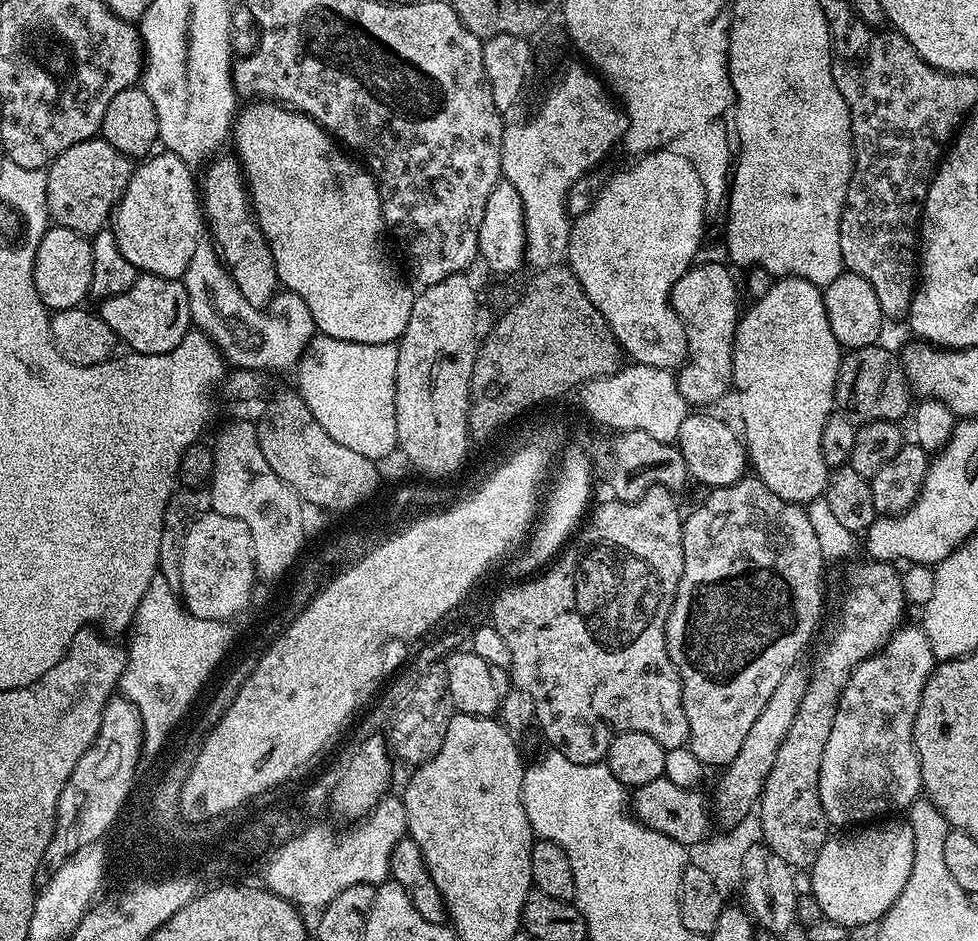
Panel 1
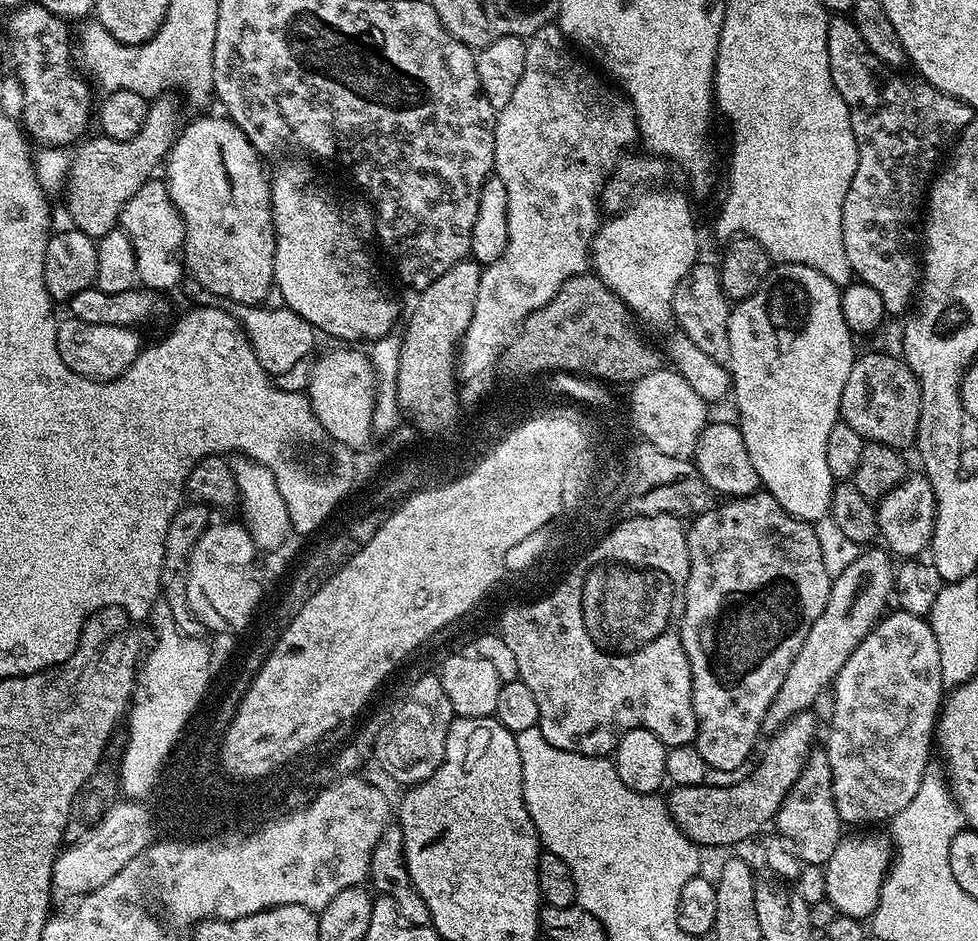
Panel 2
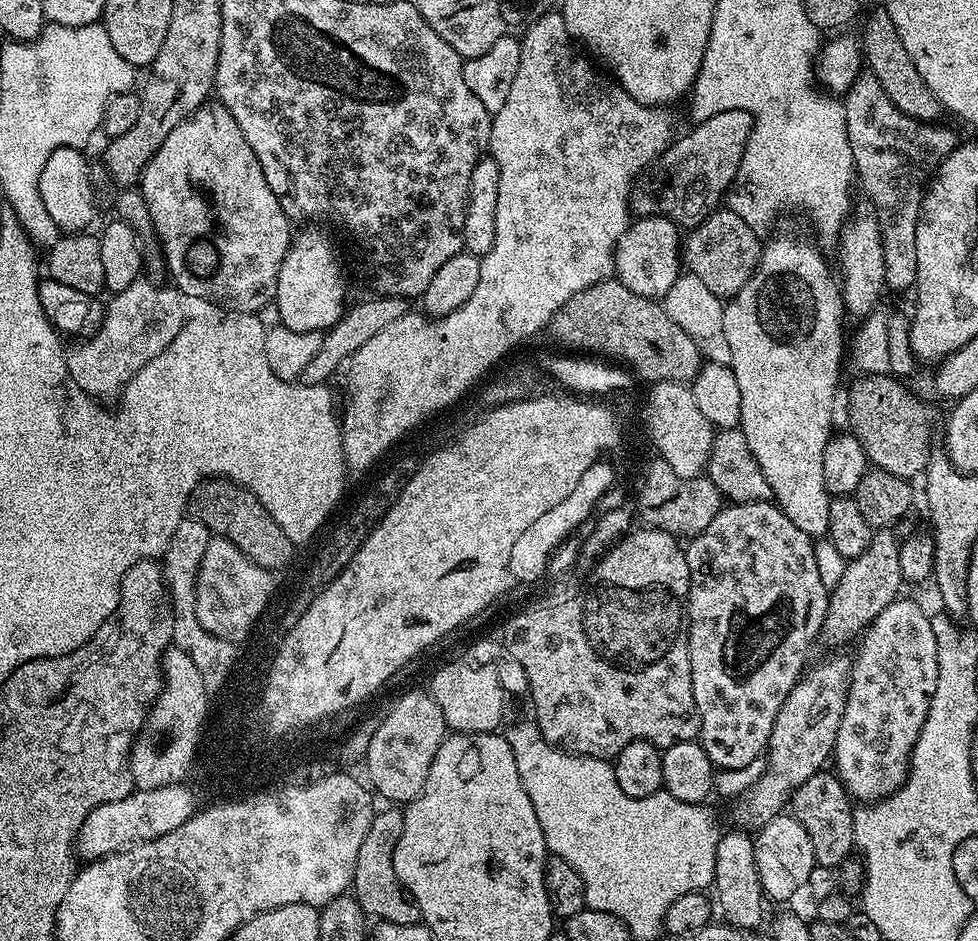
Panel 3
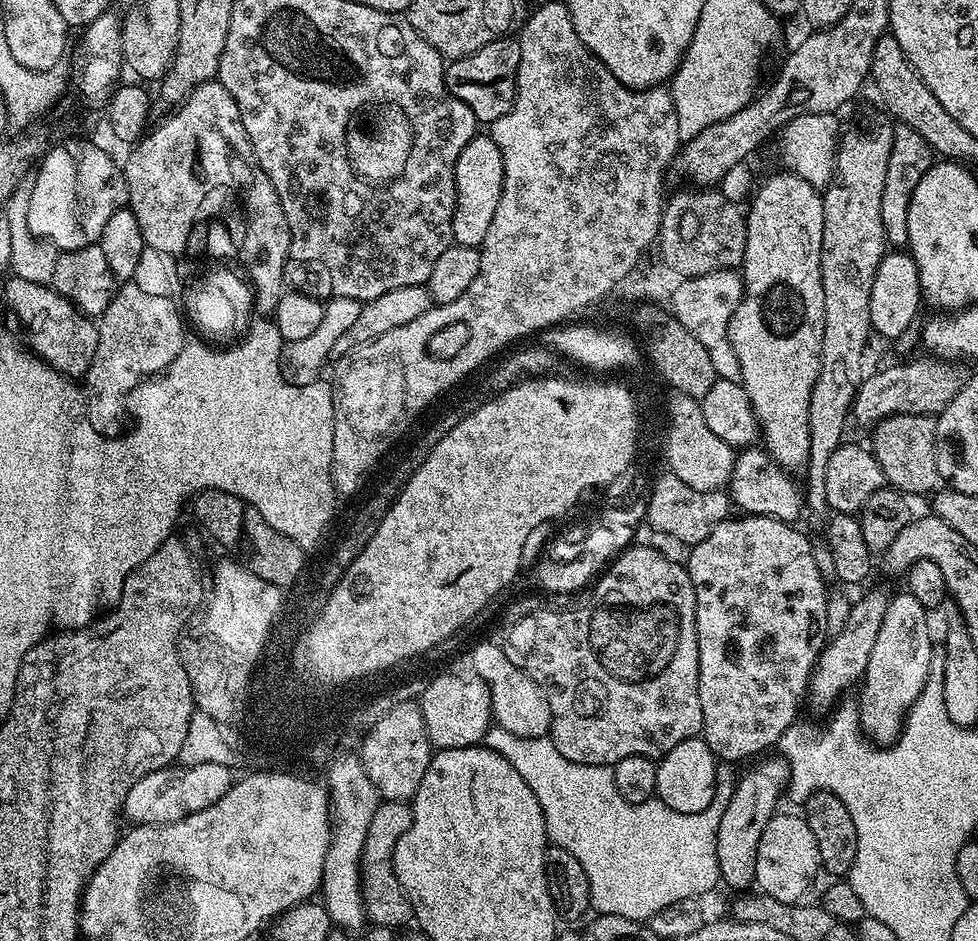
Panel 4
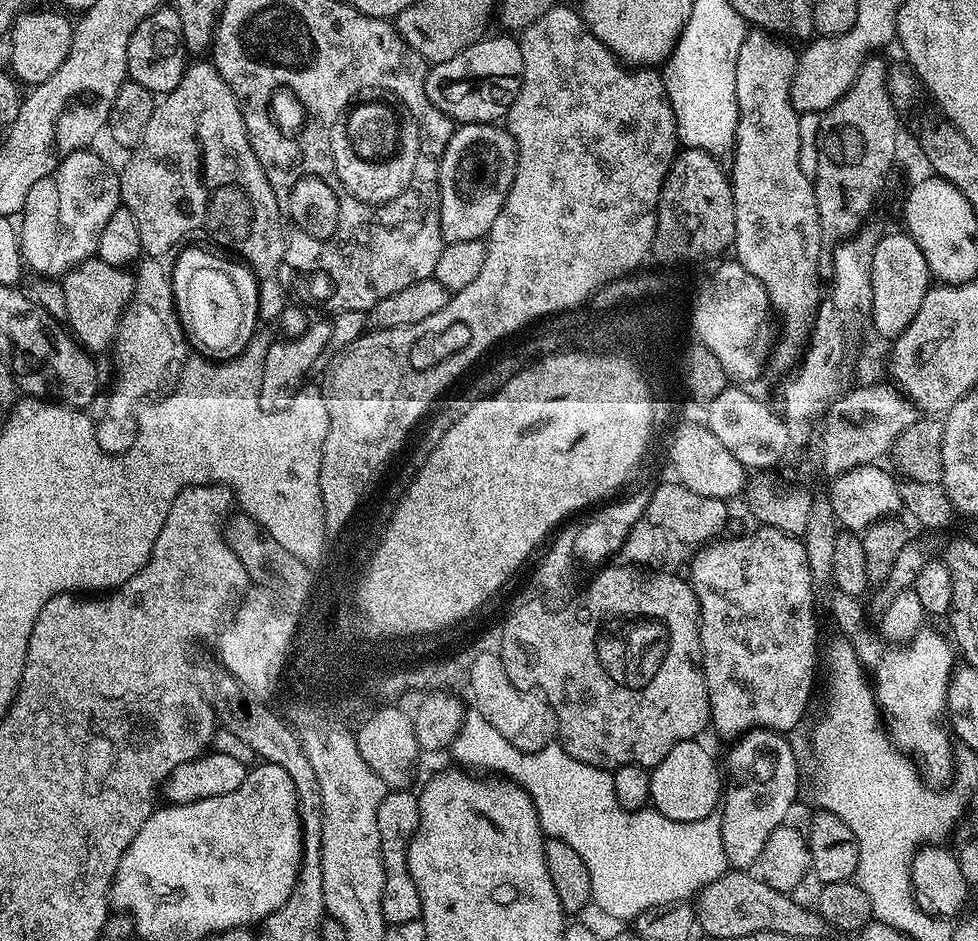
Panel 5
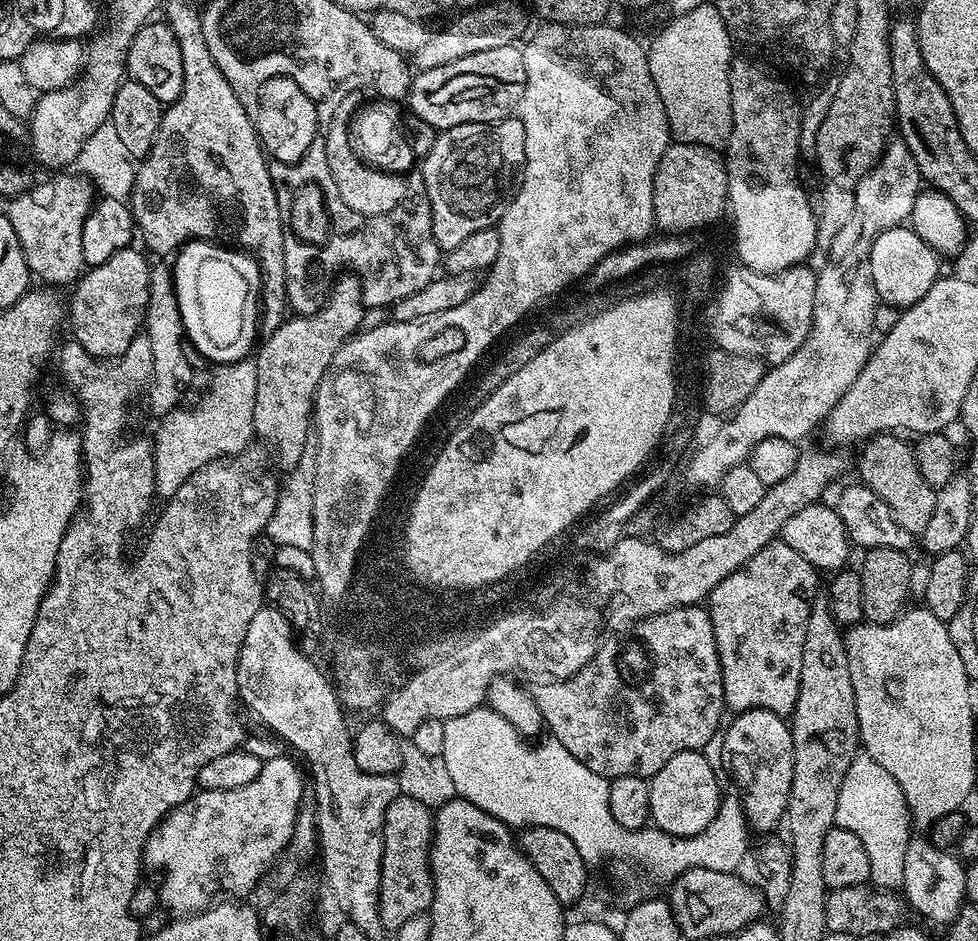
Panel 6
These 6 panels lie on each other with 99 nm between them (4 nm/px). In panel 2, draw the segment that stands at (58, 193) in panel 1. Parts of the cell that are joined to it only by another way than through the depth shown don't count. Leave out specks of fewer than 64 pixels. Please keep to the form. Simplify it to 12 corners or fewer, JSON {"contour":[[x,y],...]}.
{"contour":[[172,94],[142,130],[75,149],[62,196],[71,227],[99,238],[157,175],[182,128]]}

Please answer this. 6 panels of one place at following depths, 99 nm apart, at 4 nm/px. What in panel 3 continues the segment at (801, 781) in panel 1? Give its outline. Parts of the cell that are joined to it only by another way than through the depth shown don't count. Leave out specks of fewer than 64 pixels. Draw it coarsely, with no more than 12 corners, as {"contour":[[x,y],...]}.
{"contour":[[821,770],[791,796],[790,812],[816,864],[853,855],[853,801],[835,771]]}

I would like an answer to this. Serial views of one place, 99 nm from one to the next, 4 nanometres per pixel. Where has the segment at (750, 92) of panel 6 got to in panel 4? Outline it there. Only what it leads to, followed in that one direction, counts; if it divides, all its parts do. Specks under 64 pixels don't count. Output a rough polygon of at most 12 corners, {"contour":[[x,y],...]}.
{"contour":[[779,170],[747,209],[728,337],[776,463],[803,469],[824,197]]}

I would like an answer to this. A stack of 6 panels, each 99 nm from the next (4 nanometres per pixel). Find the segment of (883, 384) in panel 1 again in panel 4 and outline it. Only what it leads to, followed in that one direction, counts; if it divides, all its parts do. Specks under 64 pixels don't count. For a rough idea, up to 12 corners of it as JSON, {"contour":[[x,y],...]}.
{"contour":[[888,416],[871,432],[885,481],[935,493],[936,421]]}

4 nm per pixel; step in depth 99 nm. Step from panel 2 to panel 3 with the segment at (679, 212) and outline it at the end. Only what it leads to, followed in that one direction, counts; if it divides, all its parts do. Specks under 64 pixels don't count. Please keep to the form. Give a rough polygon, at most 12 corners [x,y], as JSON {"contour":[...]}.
{"contour":[[664,216],[629,223],[615,279],[662,298],[682,275],[682,232]]}

